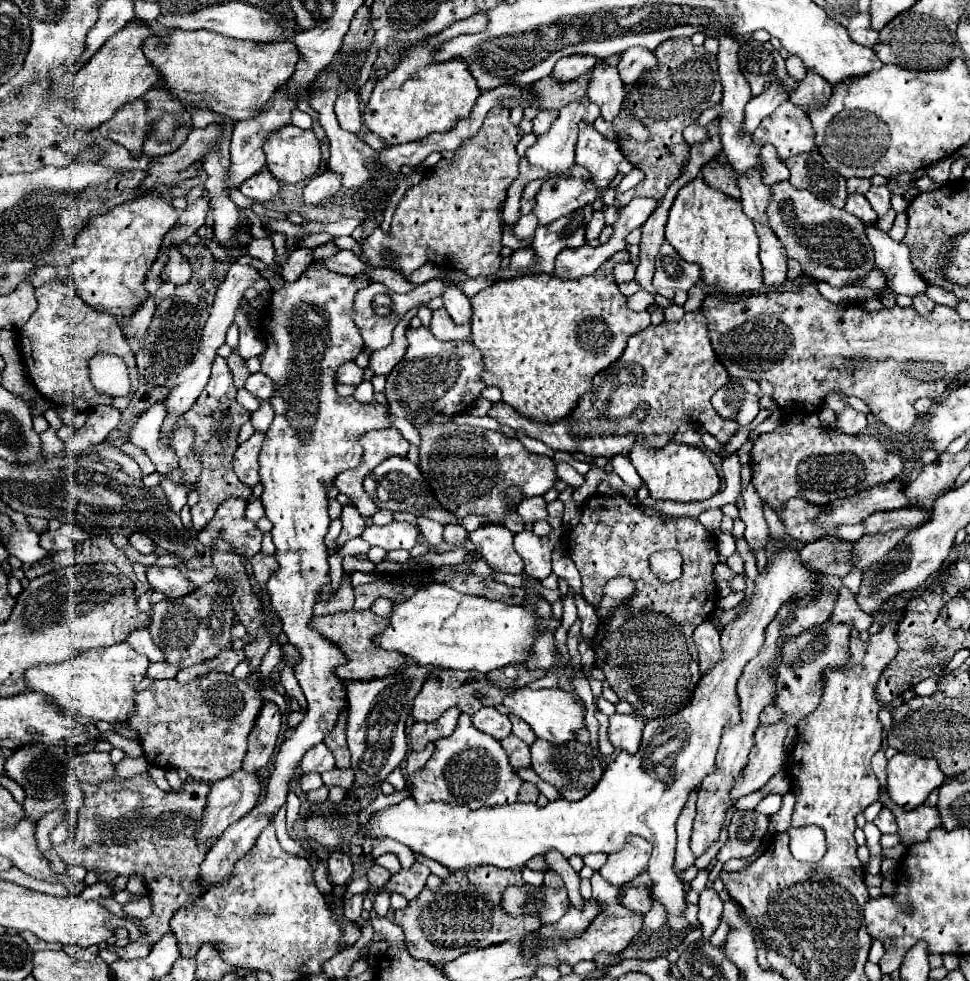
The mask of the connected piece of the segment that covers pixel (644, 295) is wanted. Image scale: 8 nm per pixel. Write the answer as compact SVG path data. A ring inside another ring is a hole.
M638 290L636 294L628 296L628 308L632 308L634 312L642 312L650 304L654 304L654 296L650 292L646 292L646 290Z

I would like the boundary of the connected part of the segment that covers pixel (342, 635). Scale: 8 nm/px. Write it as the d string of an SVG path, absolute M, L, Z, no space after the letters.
M348 610L348 612L338 612L338 614L328 614L328 616L314 616L312 618L312 628L316 628L324 638L332 640L334 644L338 644L346 658L348 664L336 668L338 676L342 680L374 680L374 678L386 678L394 672L398 672L408 658L400 652L388 652L382 650L374 644L374 638L378 634L384 632L388 624L388 618L376 616L372 610L364 610L364 612L356 612L356 610Z

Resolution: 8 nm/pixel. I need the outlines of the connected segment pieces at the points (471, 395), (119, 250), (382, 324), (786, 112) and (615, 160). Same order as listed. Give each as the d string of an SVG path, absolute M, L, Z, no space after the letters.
M408 328L408 350L402 362L386 376L388 410L394 418L406 418L412 426L422 428L438 414L462 414L486 388L480 380L482 356L470 342L440 342L428 328Z
M158 196L136 198L92 218L74 244L70 282L76 294L88 306L114 316L118 324L128 320L148 298L148 290L144 290L146 274L158 258L164 234L174 228L176 220L178 210Z
M454 276L454 278L450 278L448 282L428 280L428 282L420 284L420 286L416 286L410 294L396 294L396 292L392 292L390 288L386 288L384 284L372 282L372 284L368 284L366 288L362 288L360 292L357 292L354 298L354 323L358 326L360 334L362 334L364 344L366 344L368 348L372 348L372 350L380 350L380 348L386 348L386 346L392 342L392 330L394 330L394 326L400 322L400 318L402 318L410 308L420 306L420 304L426 304L426 302L432 300L432 298L438 298L440 292L444 292L446 286L452 286L452 284L454 284L454 286L462 288L468 298L472 298L472 296L476 296L482 288L490 286L492 282L494 282L492 276L490 276L490 278L484 278L484 280L472 280L472 278L468 278L468 276L464 276L464 280L462 280L460 276Z
M790 100L780 104L768 116L768 128L756 128L754 144L772 144L782 162L786 162L790 156L812 152L816 148L814 128L808 114Z
M580 124L576 142L576 164L590 170L598 188L608 186L616 174L618 164L624 160L618 142L608 142L592 124Z

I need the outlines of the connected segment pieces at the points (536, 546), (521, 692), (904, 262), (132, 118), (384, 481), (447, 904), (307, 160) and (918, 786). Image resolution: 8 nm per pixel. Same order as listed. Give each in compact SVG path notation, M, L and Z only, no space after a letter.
M530 528L516 534L514 536L514 546L516 552L522 556L526 570L530 576L534 576L536 580L544 580L550 576L552 572L552 550L556 546L556 542L560 540L560 536L568 536L568 528L556 528L552 530L548 536L536 536Z
M518 688L512 696L508 696L508 700L504 700L504 706L508 706L512 710L512 714L516 714L524 722L528 722L530 728L534 730L534 734L540 740L548 740L554 746L576 740L578 732L586 728L586 722L584 722L586 708L584 708L584 704L580 704L570 692L560 690L560 688L556 688L556 690Z
M876 226L866 228L868 240L874 248L876 270L886 276L886 286L894 294L904 296L924 296L928 284L918 276L916 268L910 262L908 246L902 242L892 240L886 232L878 230Z
M136 100L132 104L126 104L112 116L112 120L100 124L100 134L104 138L114 140L116 144L122 144L132 156L140 156L142 152L142 138L146 134L146 104L144 100Z
M392 456L392 458L384 460L380 466L376 466L364 478L364 490L374 500L374 504L378 508L386 508L386 510L392 510L392 512L412 512L414 516L426 516L426 518L432 518L432 520L436 520L436 522L440 522L444 526L446 524L460 524L468 532L474 532L476 528L482 528L482 526L490 524L490 520L486 516L468 514L466 518L458 518L458 516L452 516L452 512L444 510L440 506L440 502L436 500L432 488L428 488L428 482L424 480L420 468L416 464L412 464L408 458Z
M478 866L454 870L436 890L424 888L406 908L396 910L394 922L406 934L406 948L418 960L446 964L472 948L486 948L500 944L512 936L534 932L542 926L538 914L510 916L502 910L502 894L508 886L530 886L522 880L522 868L502 870L496 866Z
M292 124L278 128L272 132L264 142L264 154L266 154L266 166L280 182L296 184L302 180L308 180L316 174L320 166L320 142L312 130L302 130Z
M896 754L890 758L886 774L886 792L890 800L904 810L914 810L916 806L924 804L930 792L946 780L936 760L908 754Z

